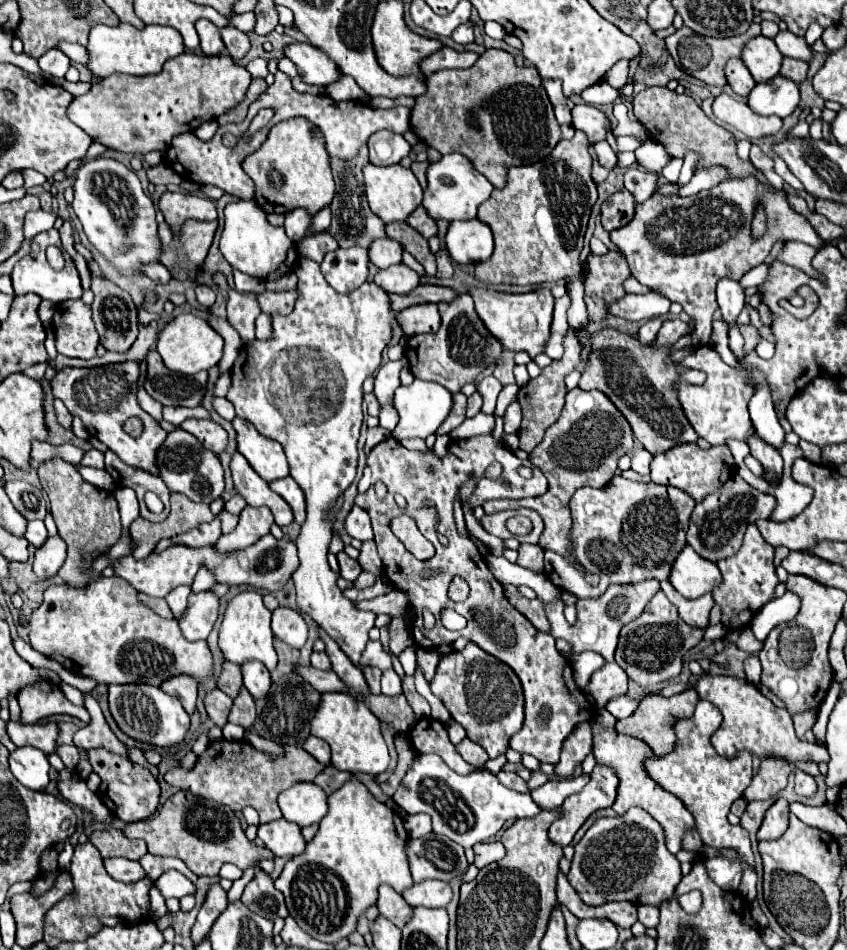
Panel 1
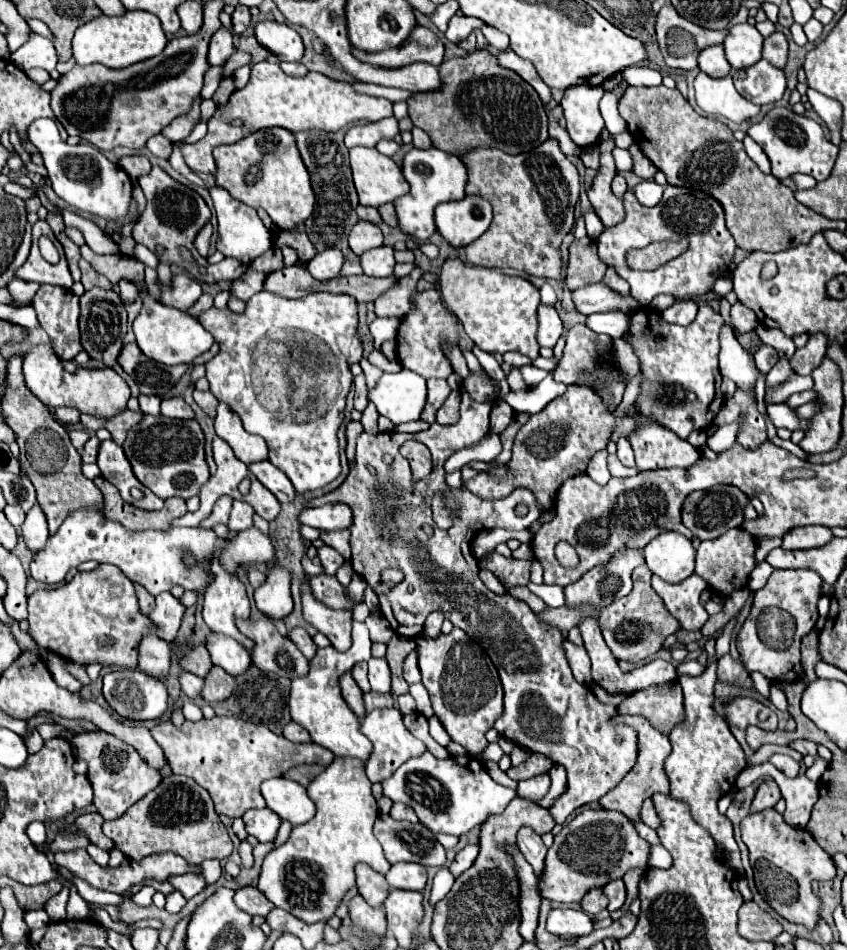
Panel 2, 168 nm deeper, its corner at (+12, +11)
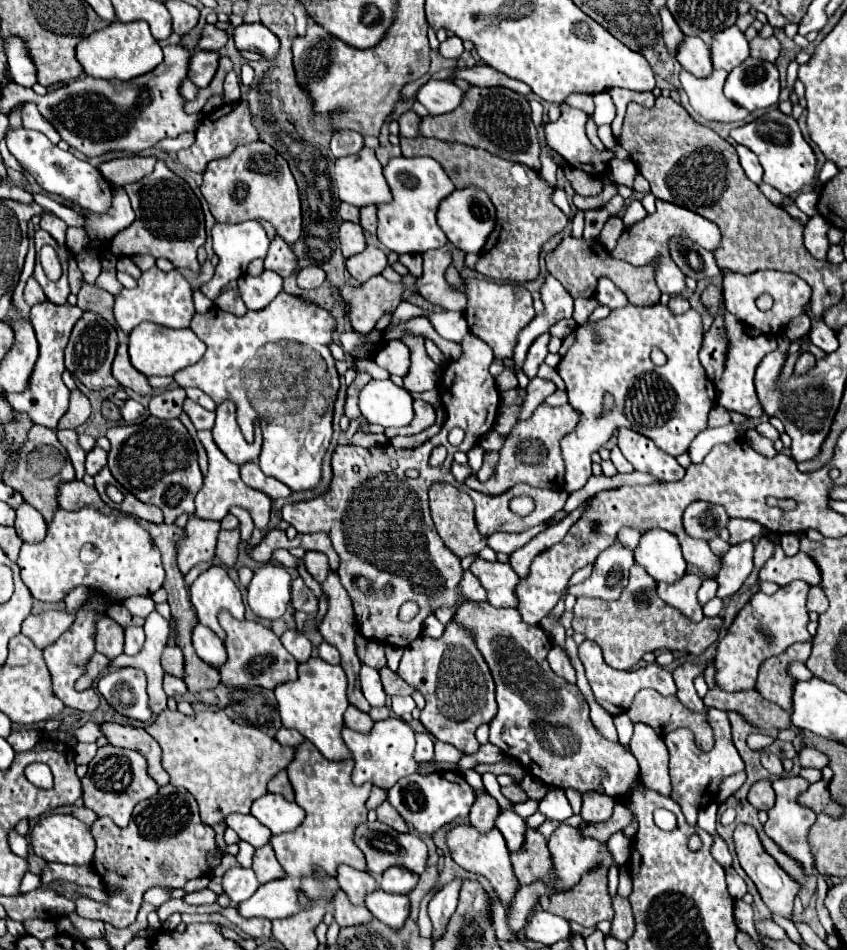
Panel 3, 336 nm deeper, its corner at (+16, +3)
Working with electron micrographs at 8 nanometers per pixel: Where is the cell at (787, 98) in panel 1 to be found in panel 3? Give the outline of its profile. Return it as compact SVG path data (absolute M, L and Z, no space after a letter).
M746 58L728 74L724 94L746 110L758 110L776 104L780 94L776 64L758 58Z

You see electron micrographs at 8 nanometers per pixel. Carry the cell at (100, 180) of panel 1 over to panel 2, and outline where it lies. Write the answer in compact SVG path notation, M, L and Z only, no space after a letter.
M40 118L28 126L30 142L40 150L44 158L44 166L48 170L50 184L54 192L70 204L78 212L94 214L108 222L124 218L128 214L132 202L132 180L120 166L110 162L96 146L92 144L76 144L70 146L60 140L56 122L50 118Z

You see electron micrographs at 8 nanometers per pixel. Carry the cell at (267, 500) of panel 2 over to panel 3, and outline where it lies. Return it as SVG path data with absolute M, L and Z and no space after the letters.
M202 430L202 432L198 432L198 438L200 438L200 442L202 442L202 446L206 448L206 454L208 454L208 474L204 478L202 490L196 494L196 514L202 516L202 518L208 518L208 520L222 520L228 514L230 506L242 506L242 508L246 508L250 512L256 528L266 528L266 524L270 520L270 504L272 504L272 500L264 492L252 490L242 482L240 472L238 472L238 464L230 462L220 452L220 448L212 440L212 432Z

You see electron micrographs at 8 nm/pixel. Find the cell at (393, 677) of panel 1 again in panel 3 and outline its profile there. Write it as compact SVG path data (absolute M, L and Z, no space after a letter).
M362 664L362 670L360 670L360 688L362 688L364 698L370 702L370 706L384 706L386 694L382 690L382 682L380 682L378 670Z

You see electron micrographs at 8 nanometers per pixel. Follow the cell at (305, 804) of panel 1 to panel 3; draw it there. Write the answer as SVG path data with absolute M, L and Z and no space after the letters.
M264 794L254 800L250 814L258 818L272 834L290 832L304 820L304 812L294 802L288 802L280 794Z

